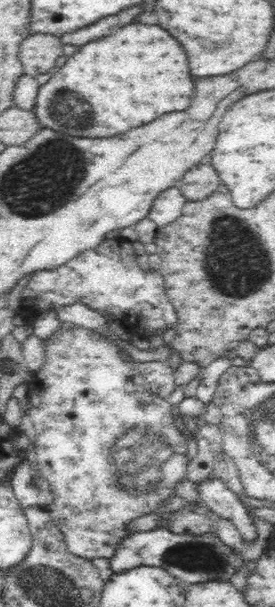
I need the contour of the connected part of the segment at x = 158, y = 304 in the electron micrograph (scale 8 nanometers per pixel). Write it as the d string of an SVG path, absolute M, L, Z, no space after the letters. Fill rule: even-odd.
M104 239L96 248L67 260L54 270L36 271L30 275L21 294L20 313L30 324L38 314L54 311L60 306L82 302L105 314L121 320L133 332L146 329L148 333L160 333L175 328L178 322L174 305L165 289L165 280L158 270L144 271L136 263L132 242L123 239Z

